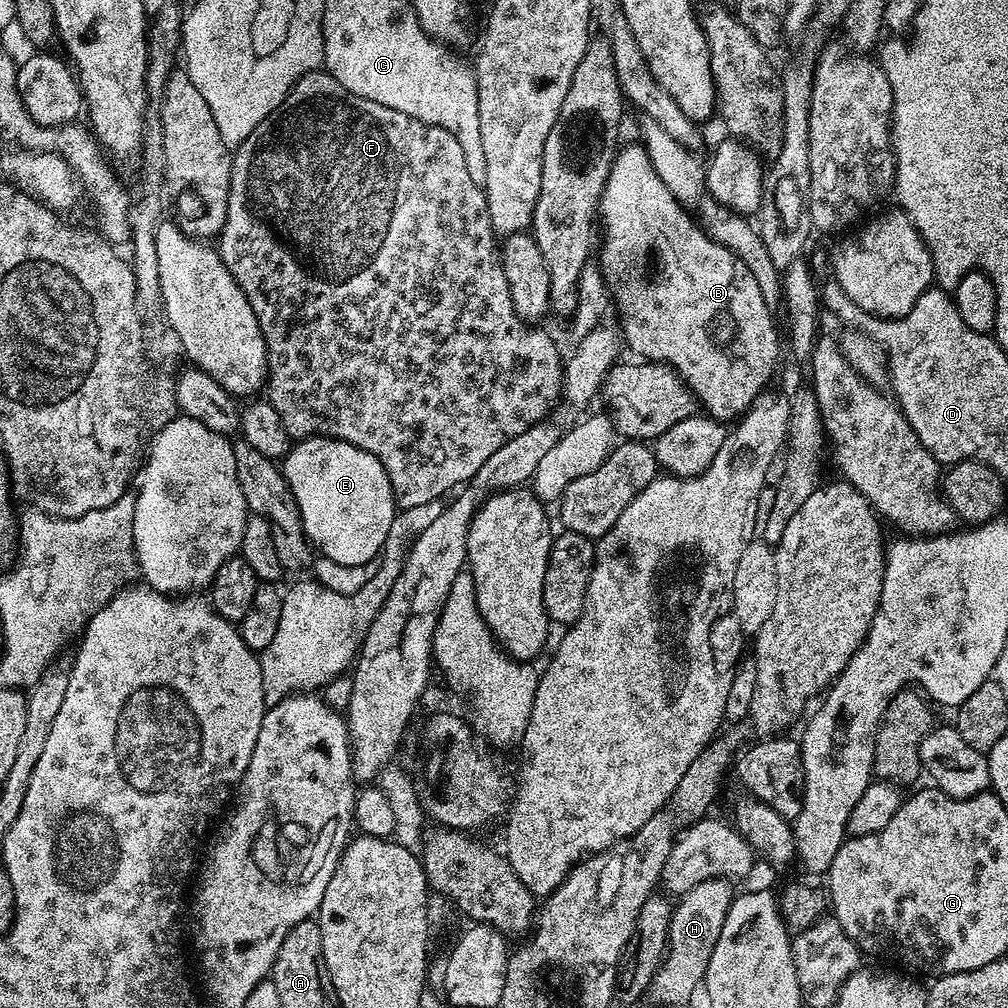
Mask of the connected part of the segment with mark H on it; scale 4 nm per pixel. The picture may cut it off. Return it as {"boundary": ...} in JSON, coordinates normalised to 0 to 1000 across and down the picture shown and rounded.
{"boundary":[[[717,870],[701,872],[692,879],[676,886],[670,896],[663,918],[663,939],[655,959],[647,969],[641,984],[651,996],[673,996],[681,993],[697,975],[700,958],[708,944],[708,938],[712,935],[712,928],[716,925],[723,899],[728,892],[725,877]]]}

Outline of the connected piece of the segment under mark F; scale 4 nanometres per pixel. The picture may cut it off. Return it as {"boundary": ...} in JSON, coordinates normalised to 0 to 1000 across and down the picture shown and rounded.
{"boundary":[[[323,69],[306,71],[294,84],[286,90],[286,96],[244,136],[230,151],[230,172],[228,173],[228,188],[226,189],[226,207],[222,227],[216,235],[216,249],[228,272],[236,280],[242,295],[248,300],[252,312],[256,315],[256,323],[260,327],[262,342],[266,348],[266,375],[264,378],[264,397],[275,408],[279,422],[290,435],[308,433],[328,433],[331,437],[342,437],[375,454],[387,474],[389,491],[393,493],[396,503],[401,506],[417,506],[428,496],[440,492],[448,483],[463,480],[468,471],[492,446],[501,442],[502,438],[513,435],[519,428],[537,420],[540,413],[552,399],[557,396],[557,381],[560,378],[558,354],[552,341],[536,326],[536,323],[525,323],[512,313],[506,288],[502,280],[499,261],[494,257],[494,242],[490,237],[488,221],[484,215],[484,201],[480,195],[480,188],[466,177],[466,169],[462,169],[462,157],[458,153],[458,145],[448,133],[430,123],[420,123],[415,117],[407,117],[407,113],[399,113],[395,109],[387,109],[387,105],[375,105],[375,101],[367,101],[363,97],[355,97],[355,93],[347,93],[343,85],[339,85]]]}

